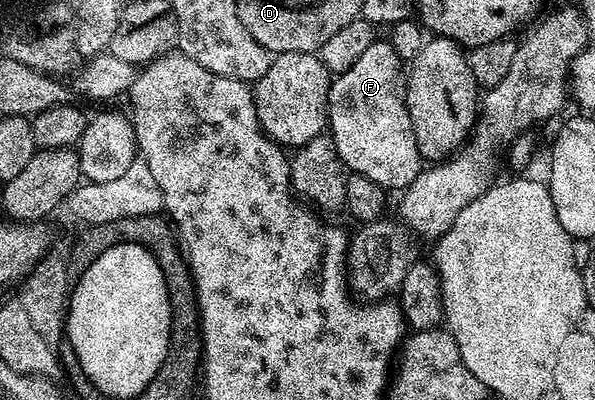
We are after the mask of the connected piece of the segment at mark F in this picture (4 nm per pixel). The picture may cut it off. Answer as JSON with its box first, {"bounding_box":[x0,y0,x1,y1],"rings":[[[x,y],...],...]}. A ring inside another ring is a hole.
{"bounding_box":[328,38,424,190],"rings":[[[375,38],[368,50],[361,54],[348,70],[333,77],[330,85],[328,134],[334,140],[343,165],[353,175],[372,178],[372,182],[376,182],[381,188],[404,190],[421,174],[424,161],[418,149],[416,134],[412,130],[412,118],[406,105],[404,61],[385,39]]]}

